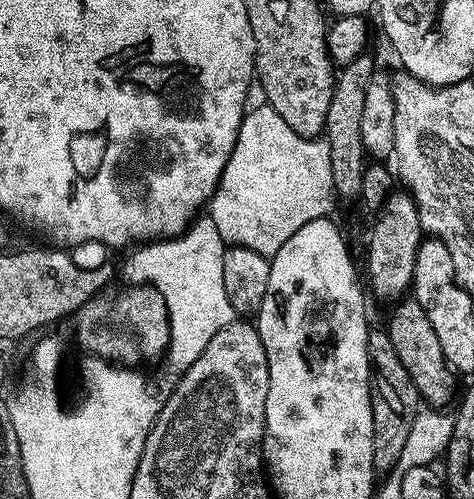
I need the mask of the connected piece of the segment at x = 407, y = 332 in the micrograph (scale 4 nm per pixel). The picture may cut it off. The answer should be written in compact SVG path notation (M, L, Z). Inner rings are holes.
M413 297L396 302L387 319L385 330L389 341L393 341L393 349L397 357L401 357L401 365L409 369L409 377L413 377L413 385L417 385L420 400L432 408L439 409L451 399L451 390L455 383L453 372L447 365L447 359L441 353L441 341L437 341L437 333L429 325L429 317L425 317L425 309Z

